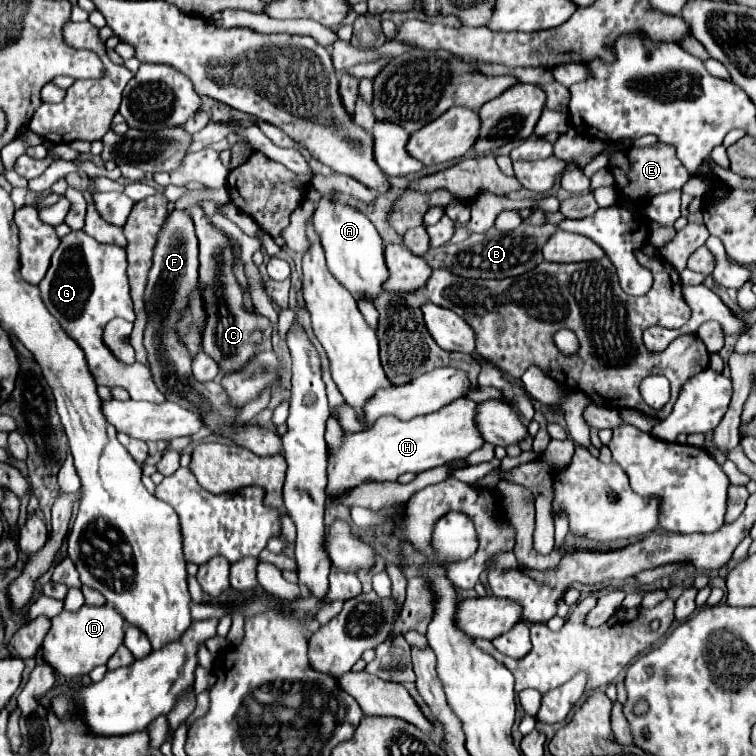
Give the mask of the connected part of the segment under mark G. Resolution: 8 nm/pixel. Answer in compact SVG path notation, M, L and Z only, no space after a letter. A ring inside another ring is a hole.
M82 230L70 232L62 238L58 250L52 256L52 264L46 272L46 278L38 286L50 314L56 316L56 320L60 320L60 326L68 332L68 336L72 336L86 352L88 366L90 372L94 374L96 384L104 384L108 388L122 386L130 392L132 400L148 400L154 404L162 404L166 402L166 398L156 388L150 370L138 362L124 368L124 364L120 364L120 360L116 360L112 352L108 352L108 348L104 348L102 344L102 332L108 320L122 317L134 322L136 319L130 300L126 268L128 260L122 248L116 248L112 244L100 244Z

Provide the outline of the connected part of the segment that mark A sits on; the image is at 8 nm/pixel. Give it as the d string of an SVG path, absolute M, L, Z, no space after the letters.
M320 198L318 208L312 216L312 224L316 234L320 236L322 248L326 252L328 270L354 294L370 294L372 298L382 292L382 282L388 278L386 262L384 262L384 244L374 228L374 224L352 204Z

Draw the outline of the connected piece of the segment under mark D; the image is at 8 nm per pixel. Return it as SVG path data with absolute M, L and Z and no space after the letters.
M82 606L76 612L62 610L52 618L52 628L42 642L42 660L60 676L86 676L94 666L102 666L124 640L124 618L110 606Z

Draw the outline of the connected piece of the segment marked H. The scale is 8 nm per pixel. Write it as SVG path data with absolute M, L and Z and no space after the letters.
M456 400L440 412L416 416L410 420L398 420L392 416L380 416L378 422L364 432L346 434L338 450L330 450L328 460L328 496L336 498L348 488L362 484L366 478L374 482L396 480L404 472L420 474L424 470L448 464L452 460L466 458L470 452L484 444L482 434L476 428L476 406L474 400Z

